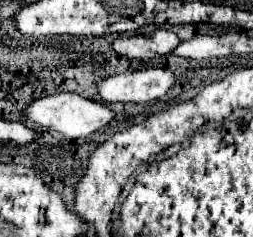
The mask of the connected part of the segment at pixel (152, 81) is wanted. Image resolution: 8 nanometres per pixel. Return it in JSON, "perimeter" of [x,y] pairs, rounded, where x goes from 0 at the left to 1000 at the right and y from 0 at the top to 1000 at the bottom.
{"perimeter":[[[561,291],[458,308],[387,342],[379,376],[419,435],[569,435],[656,401],[688,359],[688,316],[648,291]]]}

